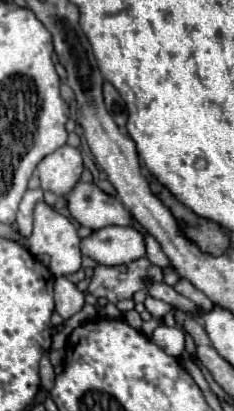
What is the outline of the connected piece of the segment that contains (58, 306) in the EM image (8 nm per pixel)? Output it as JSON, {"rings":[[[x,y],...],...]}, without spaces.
{"rings":[[[65,277],[55,279],[55,311],[63,319],[75,315],[83,307],[83,303],[85,303],[85,295],[75,287],[75,283],[71,283]]]}

